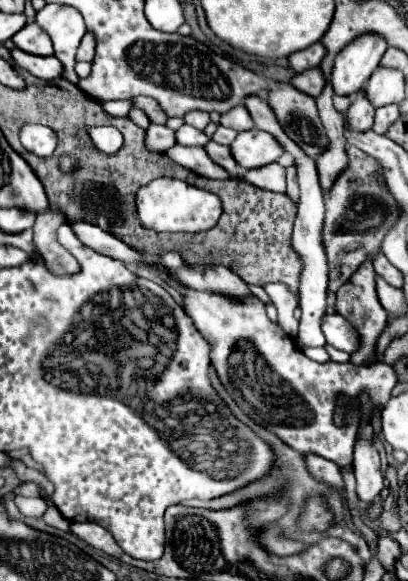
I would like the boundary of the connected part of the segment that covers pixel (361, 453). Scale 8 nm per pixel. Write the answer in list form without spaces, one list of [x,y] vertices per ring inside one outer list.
[[[360,434],[356,436],[356,442],[354,442],[352,468],[358,482],[358,488],[356,488],[358,498],[372,504],[380,496],[380,490],[384,488],[382,484],[384,476],[380,470],[380,456],[376,446],[370,440],[362,438]]]

